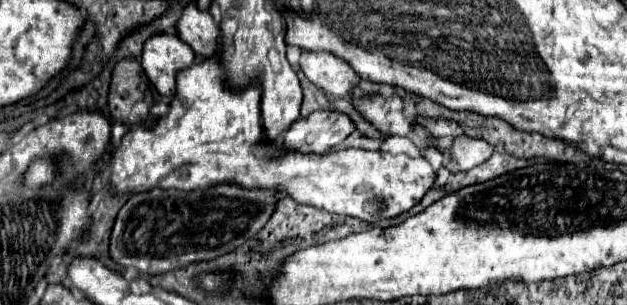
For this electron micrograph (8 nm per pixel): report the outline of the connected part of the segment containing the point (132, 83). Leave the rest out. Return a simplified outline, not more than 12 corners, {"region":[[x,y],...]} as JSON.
{"region":[[140,61],[112,69],[108,109],[126,125],[152,123]]}

